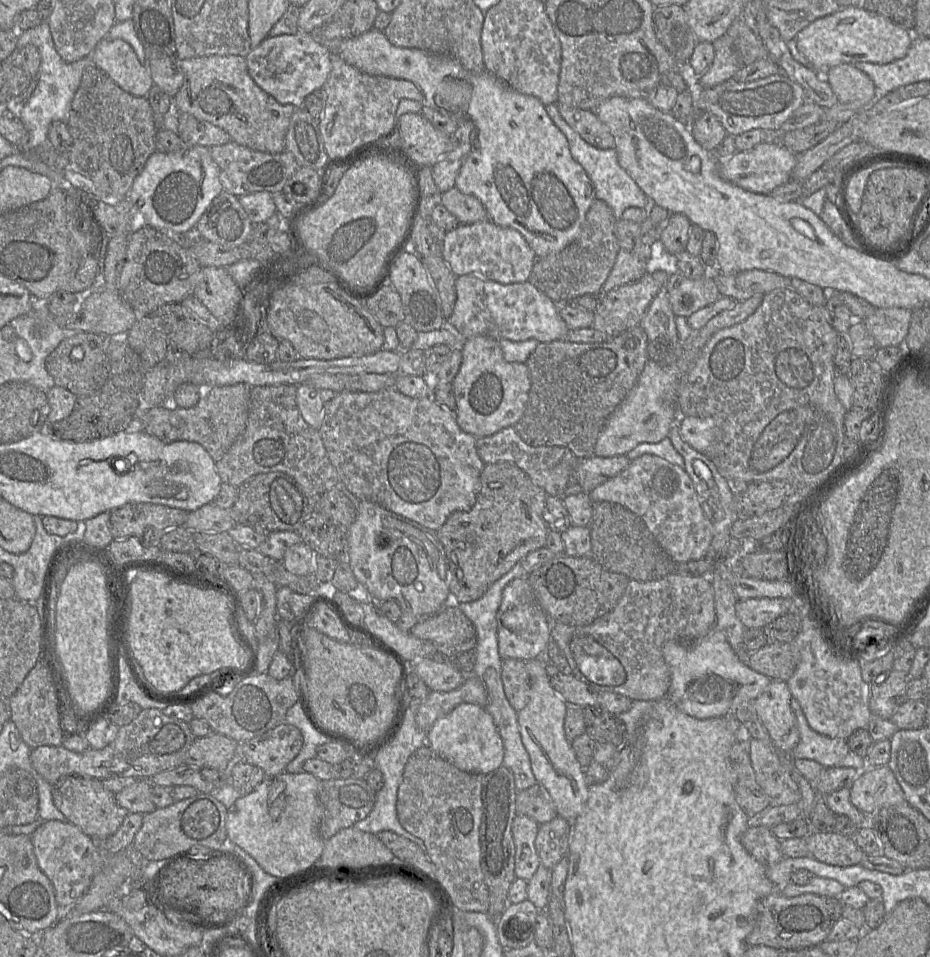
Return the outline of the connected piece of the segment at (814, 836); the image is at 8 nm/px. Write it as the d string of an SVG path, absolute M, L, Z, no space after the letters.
M814 831L806 838L809 856L814 859L840 867L849 867L861 862L864 852L854 839L832 832Z

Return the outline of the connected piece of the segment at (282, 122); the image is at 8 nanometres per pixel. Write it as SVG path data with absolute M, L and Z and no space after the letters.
M208 55L180 61L184 81L173 97L173 110L186 112L223 130L236 143L253 150L276 154L285 150L285 137L296 109L280 104L260 88L248 72L246 58L240 55Z

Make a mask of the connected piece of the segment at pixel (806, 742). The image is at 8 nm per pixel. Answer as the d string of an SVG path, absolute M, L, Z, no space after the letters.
M793 697L791 708L799 730L799 742L789 754L792 759L814 760L824 768L844 767L863 771L868 767L866 758L855 754L845 739L830 738L811 729L799 702Z

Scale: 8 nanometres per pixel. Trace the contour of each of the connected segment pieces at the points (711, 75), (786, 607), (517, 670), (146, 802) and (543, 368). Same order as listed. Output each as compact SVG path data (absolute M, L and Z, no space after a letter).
M728 34L716 39L712 45L715 50L713 63L699 81L703 89L712 88L733 78L743 66L733 39Z
M749 598L736 602L735 610L746 629L763 628L792 610L792 599Z
M513 658L503 659L501 679L510 705L519 712L528 704L531 695L531 681L525 661Z
M151 778L139 779L115 794L116 803L129 813L148 814L157 809L151 800Z
M640 325L605 342L539 342L525 362L531 380L523 416L512 427L532 446L568 447L578 459L591 457L608 418L634 387L646 362L647 335Z

